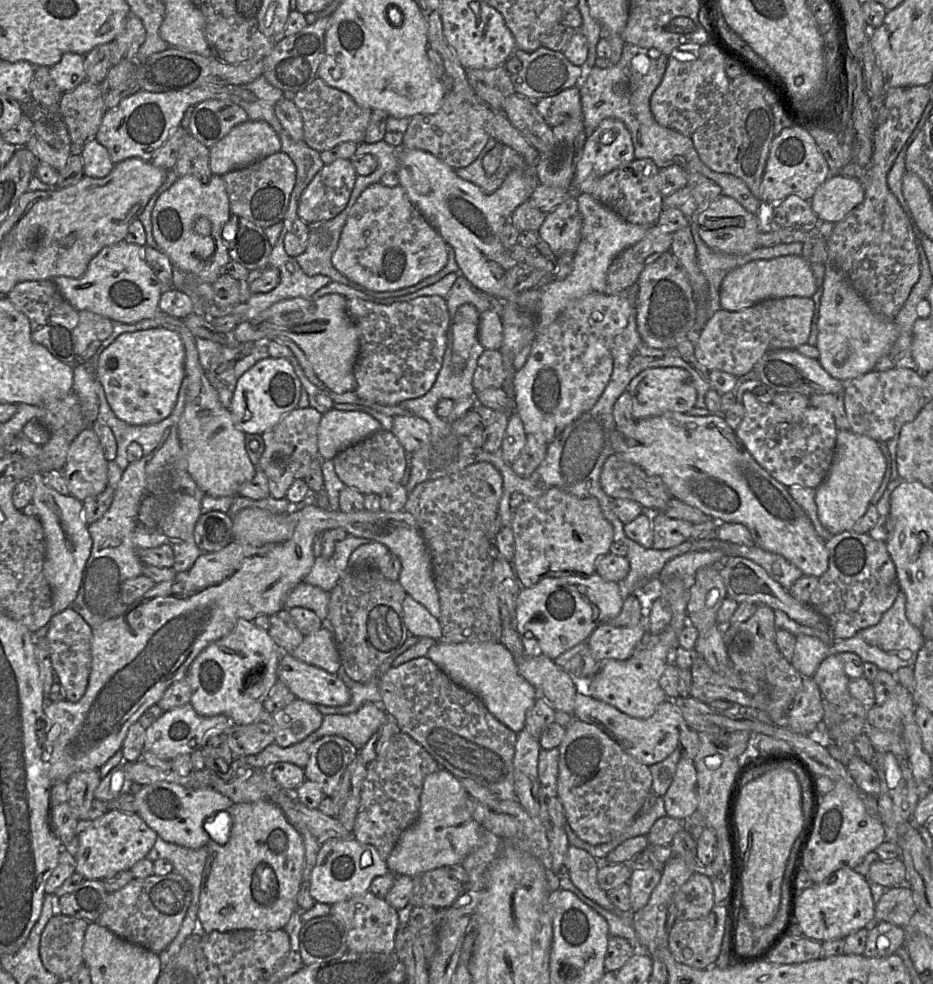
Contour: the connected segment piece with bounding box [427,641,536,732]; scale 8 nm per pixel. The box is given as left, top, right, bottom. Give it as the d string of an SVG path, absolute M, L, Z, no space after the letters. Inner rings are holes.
M437 641L427 657L457 685L475 693L489 712L513 732L525 727L527 711L534 705L536 689L517 670L512 654L501 642L449 644Z

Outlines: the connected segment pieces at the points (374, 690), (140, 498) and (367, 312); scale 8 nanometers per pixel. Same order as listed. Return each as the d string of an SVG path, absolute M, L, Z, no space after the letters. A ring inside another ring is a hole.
M342 664L336 674L349 688L351 699L344 706L316 705L323 716L328 714L350 714L358 711L365 703L378 703L380 705L381 695L377 679L365 683L354 681L346 674Z
M184 376L176 405L172 413L156 424L130 425L119 419L107 402L102 384L95 377L95 389L99 398L99 415L106 425L112 430L117 442L115 462L123 470L122 477L115 489L114 499L105 514L96 522L88 525L92 539L90 556L86 562L77 596L70 607L77 612L91 628L96 628L102 623L123 614L127 605L121 601L121 585L127 579L142 575L142 565L136 554L137 548L156 548L163 545L170 546L174 553L172 568L177 572L189 570L199 556L203 553L194 540L195 525L201 514L201 502L205 493L199 488L188 472L187 461L181 449L178 437L178 424L183 414L188 379ZM131 443L138 443L143 450L142 457L132 463L127 460L127 447Z
M429 296L384 305L352 298L347 300L347 313L359 339L359 352L354 366L357 383L354 392L360 398L393 406L404 400L420 398L431 389L441 369L447 345L449 314L445 299Z

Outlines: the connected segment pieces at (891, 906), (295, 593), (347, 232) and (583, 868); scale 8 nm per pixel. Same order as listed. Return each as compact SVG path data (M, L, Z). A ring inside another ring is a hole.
M908 885L892 887L885 891L875 905L875 919L905 927L916 913L913 892Z
M301 582L288 594L285 608L302 607L312 610L323 621L327 618L329 600L329 592Z
M381 182L370 185L355 202L331 257L332 265L347 279L375 292L414 286L442 270L447 261L447 243L409 200L404 188L386 187Z
M569 845L565 858L564 874L587 898L622 919L628 920L632 926L633 912L618 909L608 898L606 891L600 888L597 882L599 868L600 861L593 858L585 850Z

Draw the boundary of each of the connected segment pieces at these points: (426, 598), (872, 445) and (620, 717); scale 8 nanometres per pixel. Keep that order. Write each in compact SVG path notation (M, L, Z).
M327 509L327 516L330 517L326 521L319 521L320 529L343 528L349 535L357 538L367 538L385 545L391 553L398 556L401 562L399 582L405 592L422 604L434 617L440 618L441 606L433 576L431 555L420 527L410 513L404 510L397 512L361 510L345 513L340 510L331 511Z
M839 430L833 462L825 480L815 489L818 518L833 536L852 530L866 513L886 471L886 459L879 442L851 430Z
M577 692L573 717L599 728L627 754L646 766L666 759L678 747L680 732L688 726L680 709L669 699L661 703L651 717L637 719L605 702Z

